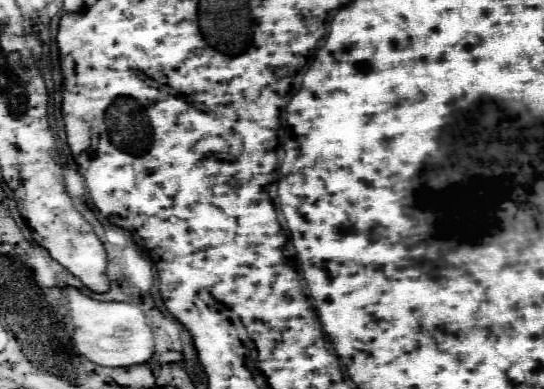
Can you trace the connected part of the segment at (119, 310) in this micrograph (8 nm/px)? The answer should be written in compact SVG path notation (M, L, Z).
M68 286L68 314L72 318L72 342L78 354L100 366L132 366L144 364L154 354L154 336L144 312L128 302L98 302L84 296L78 288Z

